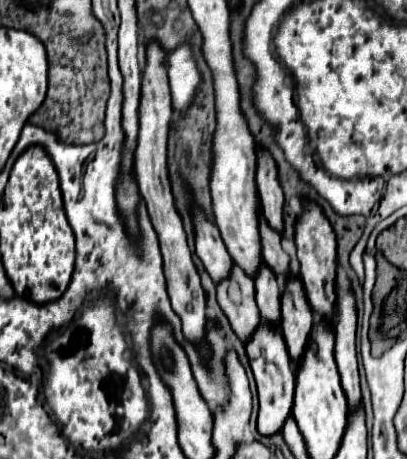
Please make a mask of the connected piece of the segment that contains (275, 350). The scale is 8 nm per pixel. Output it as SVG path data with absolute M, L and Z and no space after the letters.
M267 324L259 326L259 330L253 334L251 342L245 348L247 348L251 370L257 382L257 392L259 392L259 418L257 418L259 434L275 436L283 432L283 426L293 412L293 400L295 400L295 372L293 370L295 366L291 366L291 358L287 354L283 334L279 330L273 330Z

